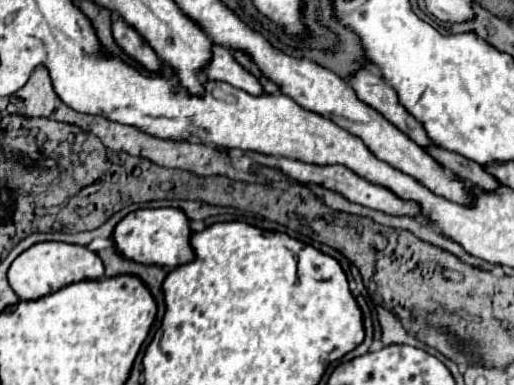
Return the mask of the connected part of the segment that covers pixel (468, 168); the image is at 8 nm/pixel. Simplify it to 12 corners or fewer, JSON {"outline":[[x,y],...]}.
{"outline":[[440,146],[424,148],[446,170],[484,190],[498,180],[480,164]]}

